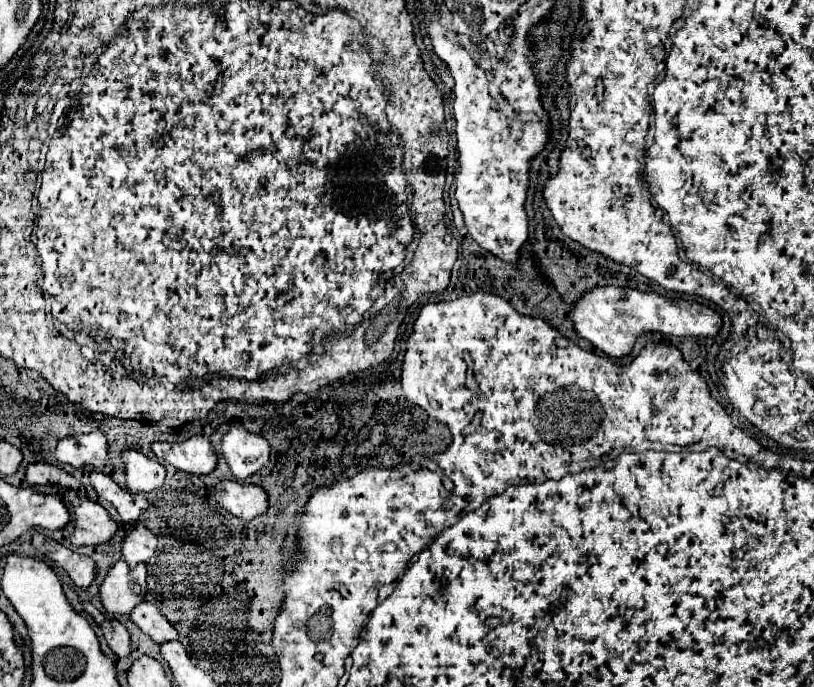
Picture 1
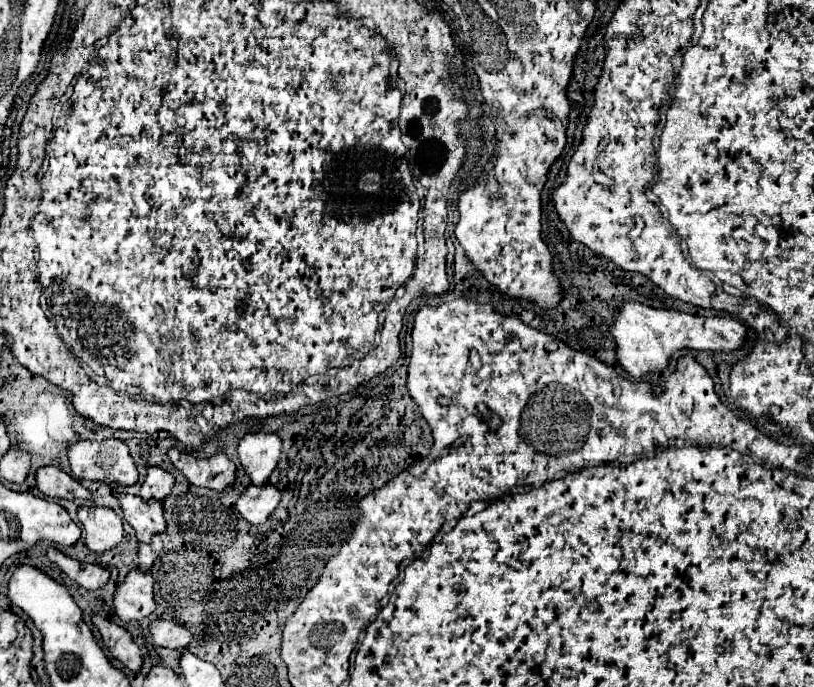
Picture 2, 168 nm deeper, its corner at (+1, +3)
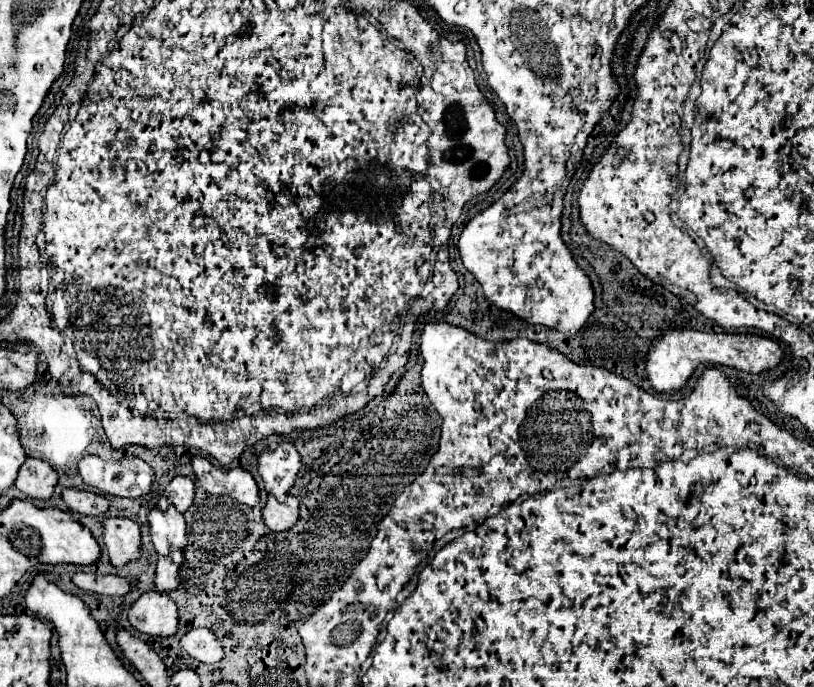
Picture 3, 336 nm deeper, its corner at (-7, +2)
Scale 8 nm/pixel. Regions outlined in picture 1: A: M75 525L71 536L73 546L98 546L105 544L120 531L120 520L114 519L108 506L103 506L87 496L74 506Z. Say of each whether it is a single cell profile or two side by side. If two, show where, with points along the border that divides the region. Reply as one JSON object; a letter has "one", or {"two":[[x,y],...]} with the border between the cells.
{"A":"one"}

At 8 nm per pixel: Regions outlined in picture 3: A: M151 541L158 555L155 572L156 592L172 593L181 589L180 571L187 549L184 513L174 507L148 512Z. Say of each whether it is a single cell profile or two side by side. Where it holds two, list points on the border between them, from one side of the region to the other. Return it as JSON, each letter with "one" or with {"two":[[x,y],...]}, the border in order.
{"A":{"two":[[183,551],[174,548],[166,556],[158,555]]}}

